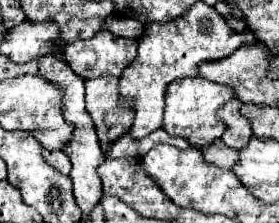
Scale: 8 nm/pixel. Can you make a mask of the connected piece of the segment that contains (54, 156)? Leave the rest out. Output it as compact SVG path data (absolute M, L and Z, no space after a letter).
M43 149L43 157L47 159L47 163L51 167L55 167L57 171L61 171L63 175L69 175L71 171L71 161L67 159L67 155L63 151L49 151L49 149Z

